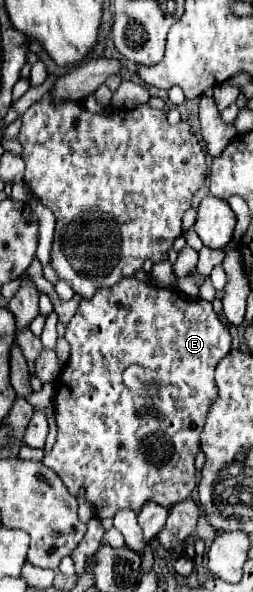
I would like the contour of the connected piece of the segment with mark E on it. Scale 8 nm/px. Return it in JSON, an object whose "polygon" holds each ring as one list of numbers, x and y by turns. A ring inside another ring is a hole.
{"polygon":[[132,276,132,278,124,278,124,282,118,282,116,286,112,286,112,290,98,290,92,298,82,298,74,318,66,326,66,334,64,336,66,336,72,352,70,352,68,364,64,366,60,376,56,378,54,412,56,412,58,436,56,436,54,446,44,454,44,460,42,460,44,466,48,466,48,468,56,470,56,474,60,474,60,478,64,480,64,484,66,484,66,488,68,488,68,492,72,496,78,496,80,490,82,490,86,502,90,502,94,506,94,510,98,512,100,520,114,518,114,514,118,510,124,510,124,508,140,512,140,508,148,500,158,502,158,504,162,504,166,508,172,508,174,504,182,502,184,498,190,498,194,488,196,488,194,458,196,458,196,452,200,448,200,432,202,432,204,422,206,422,208,406,216,400,214,370,216,370,218,362,230,352,230,332,220,322,218,314,212,308,212,302,206,302,206,300,184,300,182,294,176,292,174,288,162,288,156,282,142,282,142,280],[132,364,140,364,145,370,145,392,143,394,134,394,122,382,122,372,128,366,132,366]]}

